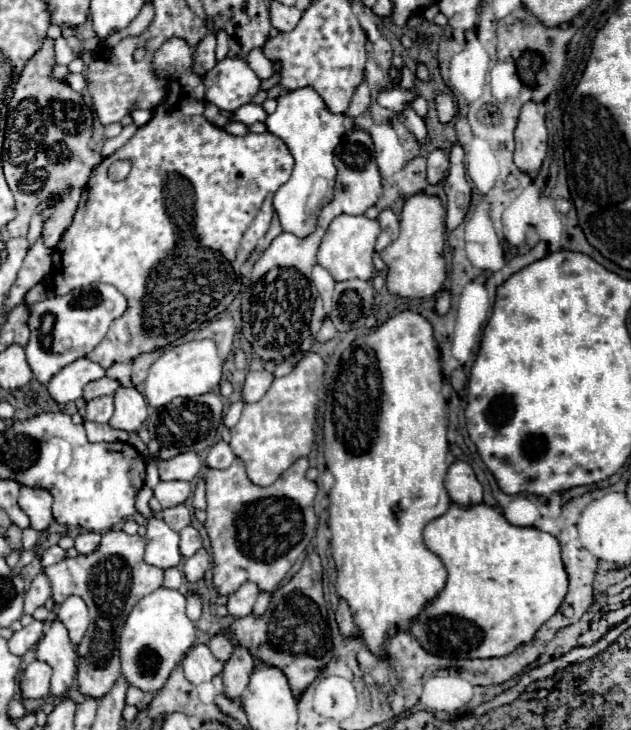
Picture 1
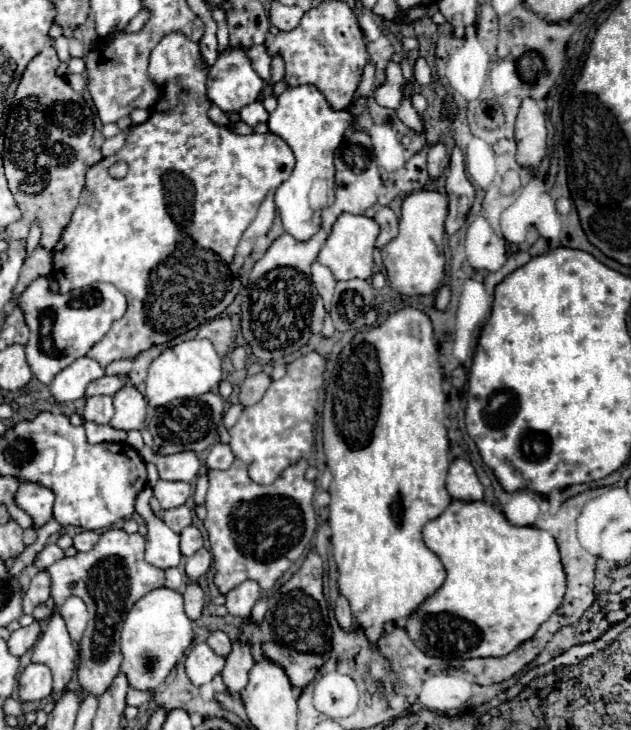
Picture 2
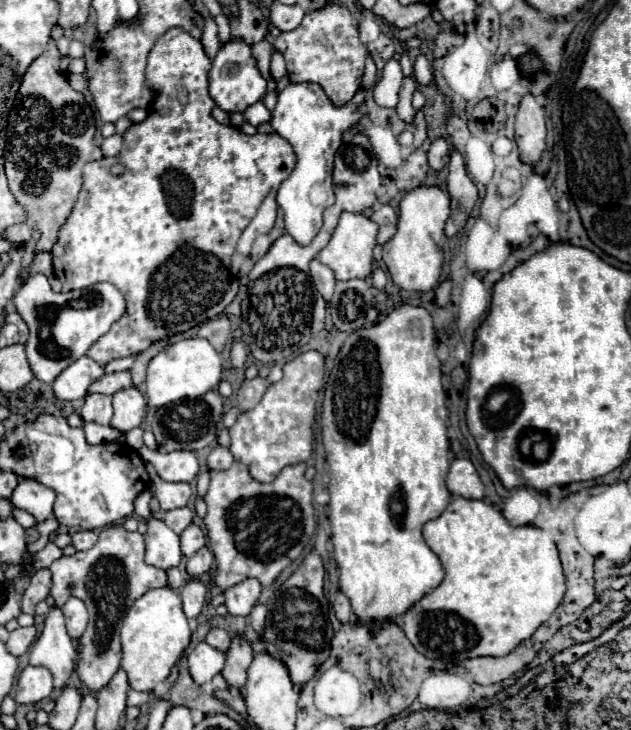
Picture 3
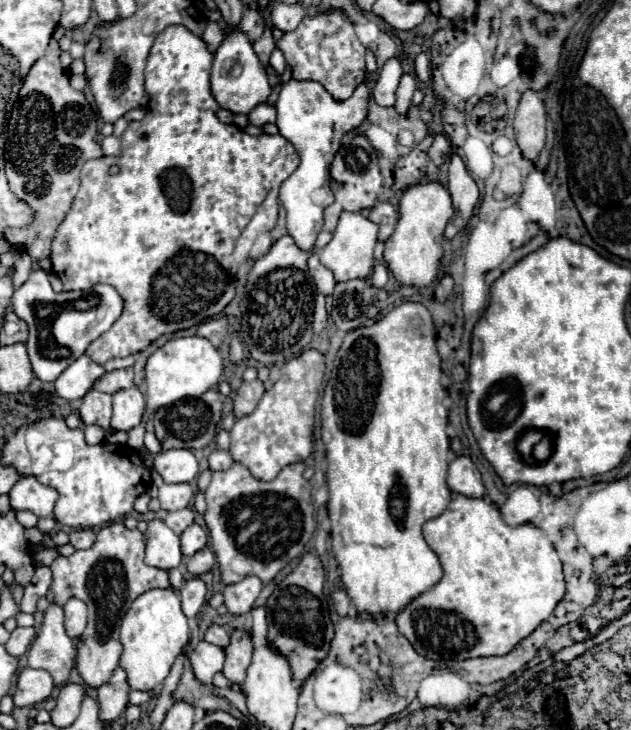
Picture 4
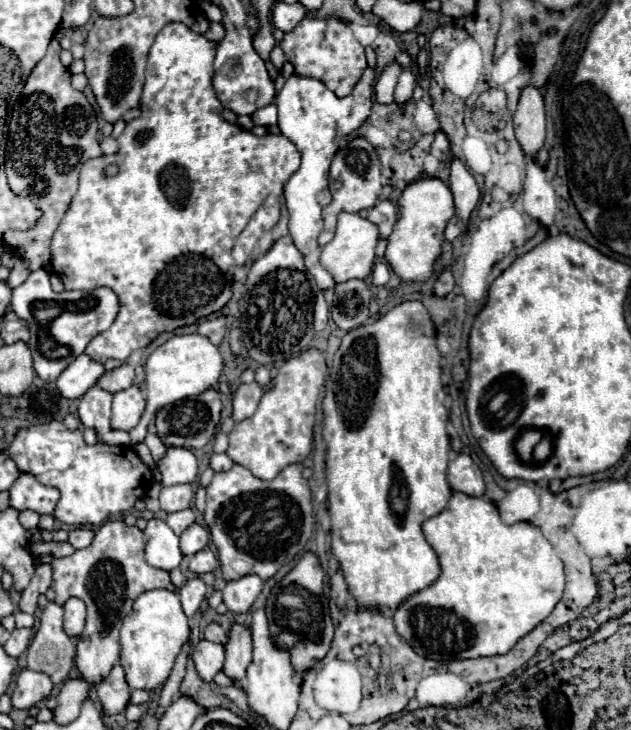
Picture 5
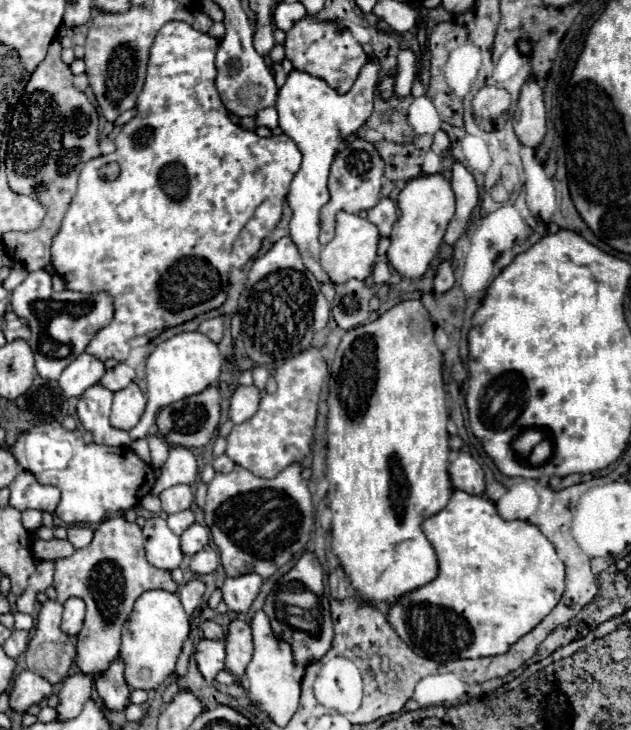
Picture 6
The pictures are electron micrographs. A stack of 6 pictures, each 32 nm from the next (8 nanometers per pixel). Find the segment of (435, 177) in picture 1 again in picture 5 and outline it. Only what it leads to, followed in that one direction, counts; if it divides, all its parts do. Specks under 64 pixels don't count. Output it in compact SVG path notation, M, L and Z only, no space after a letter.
M436 132L434 134L434 142L432 142L432 148L430 148L430 154L434 158L438 158L438 162L446 162L452 158L452 152L450 152L450 142L446 138L444 132Z

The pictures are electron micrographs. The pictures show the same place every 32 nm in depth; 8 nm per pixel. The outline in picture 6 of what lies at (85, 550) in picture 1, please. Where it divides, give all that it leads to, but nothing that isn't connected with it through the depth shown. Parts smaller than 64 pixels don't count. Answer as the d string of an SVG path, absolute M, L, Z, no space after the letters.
M72 526L68 528L68 542L72 542L74 548L84 548L92 542L94 530L90 526Z

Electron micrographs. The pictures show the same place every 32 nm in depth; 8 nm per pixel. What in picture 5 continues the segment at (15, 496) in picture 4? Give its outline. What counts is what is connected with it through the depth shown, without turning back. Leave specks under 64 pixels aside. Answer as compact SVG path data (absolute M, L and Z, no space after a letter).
M20 474L10 488L10 506L16 510L34 510L36 514L52 514L60 492L52 486L42 486L32 474Z

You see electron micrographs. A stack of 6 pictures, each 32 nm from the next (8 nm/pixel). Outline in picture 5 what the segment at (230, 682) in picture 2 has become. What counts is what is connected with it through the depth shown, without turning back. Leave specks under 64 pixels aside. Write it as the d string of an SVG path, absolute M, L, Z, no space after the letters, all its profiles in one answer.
M234 624L230 630L230 640L226 644L226 662L224 674L234 682L240 682L246 676L246 668L252 662L252 634L246 626Z

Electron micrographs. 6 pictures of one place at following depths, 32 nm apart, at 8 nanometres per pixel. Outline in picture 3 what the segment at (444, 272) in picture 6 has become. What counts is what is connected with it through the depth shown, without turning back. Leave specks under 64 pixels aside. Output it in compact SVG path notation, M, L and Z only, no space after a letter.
M446 280L442 282L438 288L436 288L436 304L438 306L446 306L450 302L450 288L452 288L452 282Z

